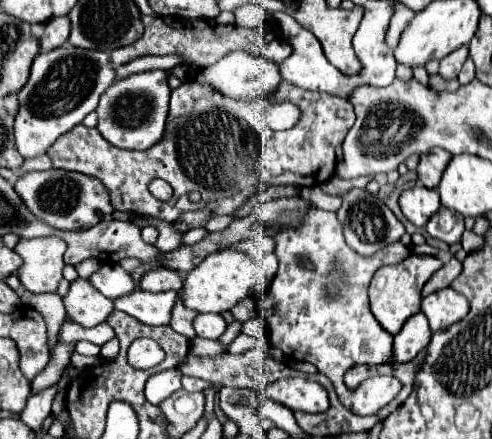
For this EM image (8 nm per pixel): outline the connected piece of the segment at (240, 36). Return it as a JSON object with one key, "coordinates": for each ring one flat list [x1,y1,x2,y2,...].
{"coordinates":[[142,16,142,22,144,22,142,38,136,40,134,44,116,48,110,54,112,66,126,64,144,54,176,54,184,58,190,68,204,70,204,68,214,66,222,56,226,56,232,50,246,50,252,54,260,54,260,50,268,46,268,38,262,28,240,28,240,26,230,26,230,24,216,24,216,26,206,26,206,28,192,26,172,28,160,16]]}

